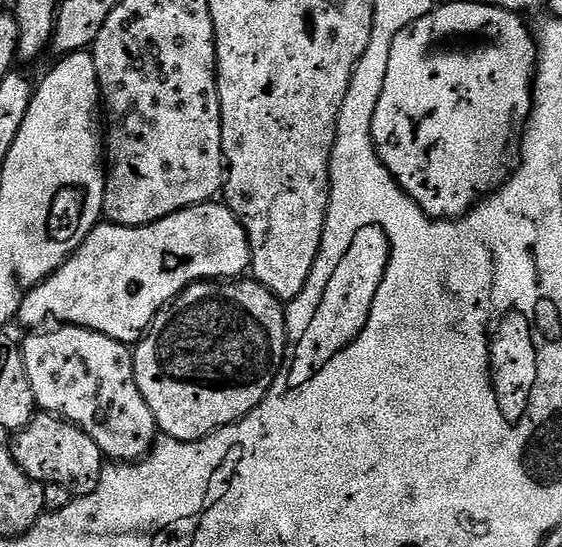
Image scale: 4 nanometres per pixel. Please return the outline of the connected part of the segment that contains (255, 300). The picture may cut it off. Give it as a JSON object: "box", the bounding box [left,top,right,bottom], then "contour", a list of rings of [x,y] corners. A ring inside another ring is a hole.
{"box":[132,280,287,442],"contour":[[[207,280],[189,286],[161,310],[132,353],[140,396],[152,408],[159,431],[181,442],[199,442],[212,431],[248,416],[264,400],[286,360],[287,349],[286,306],[282,299],[253,280]]]}

